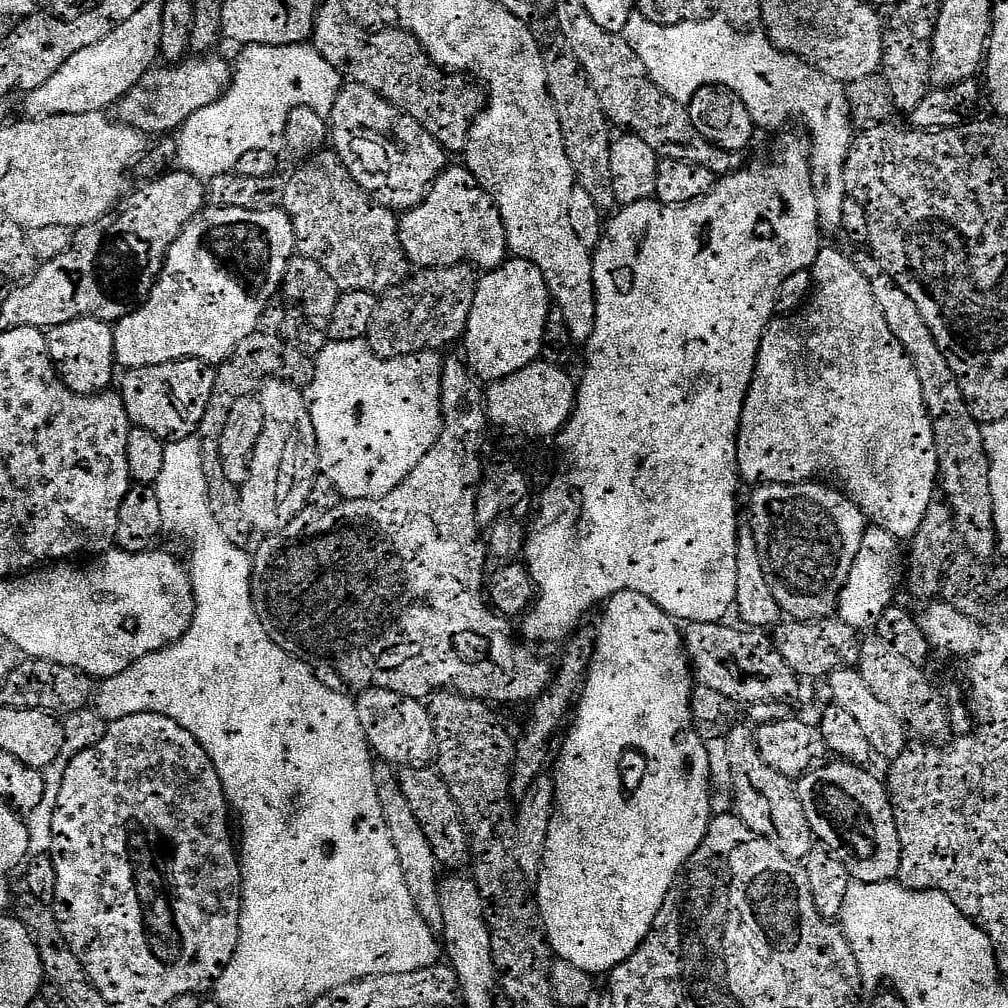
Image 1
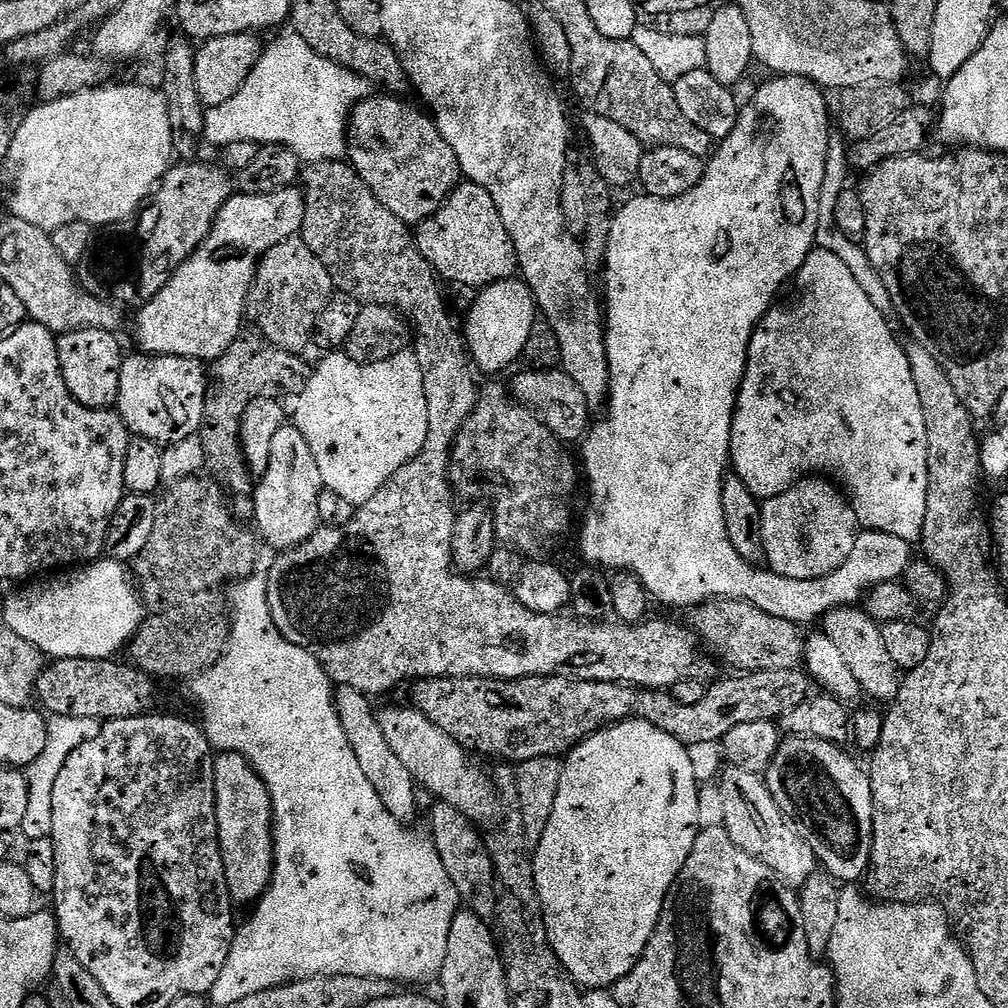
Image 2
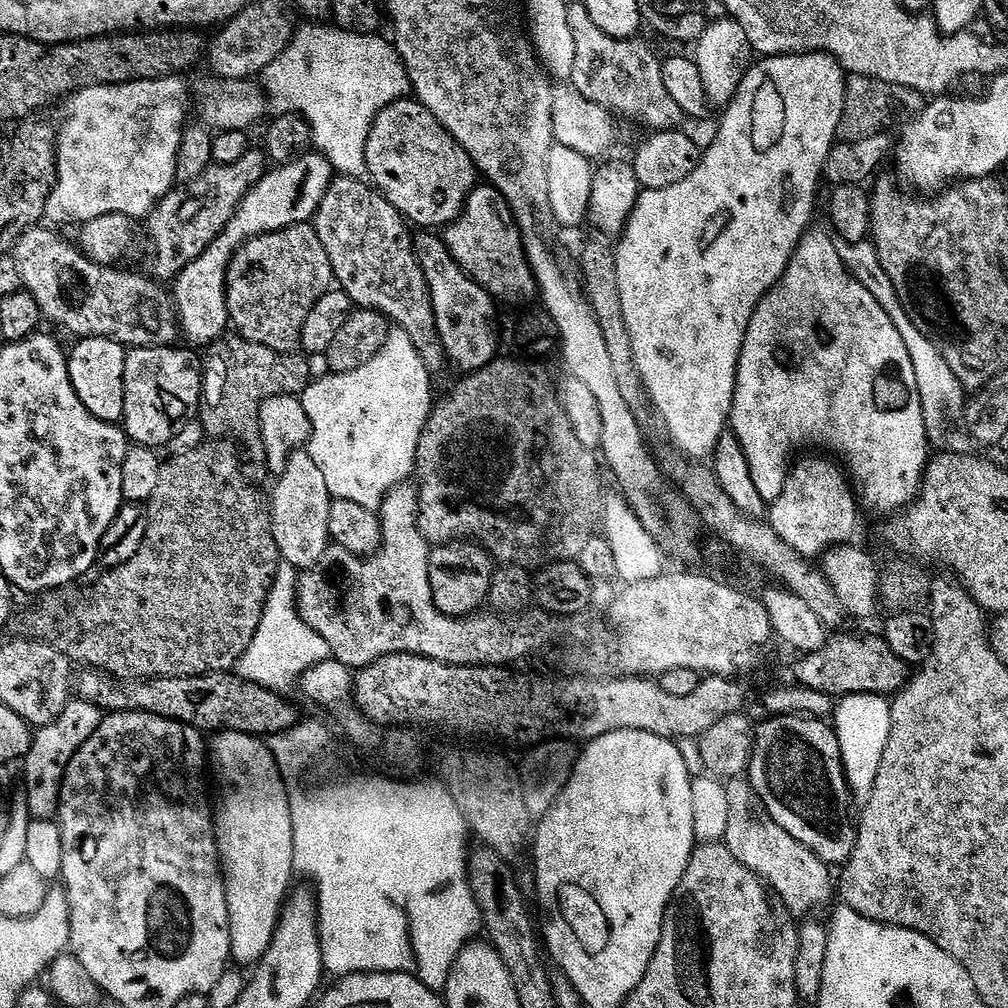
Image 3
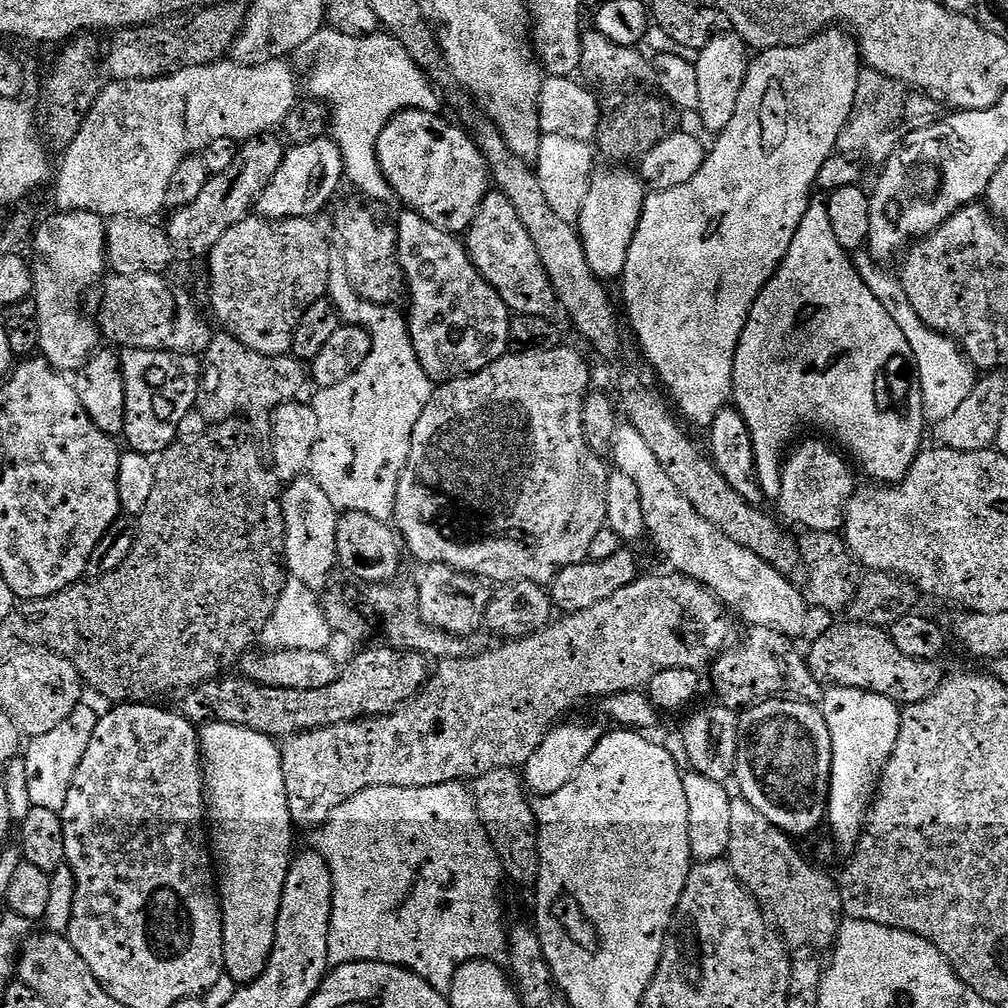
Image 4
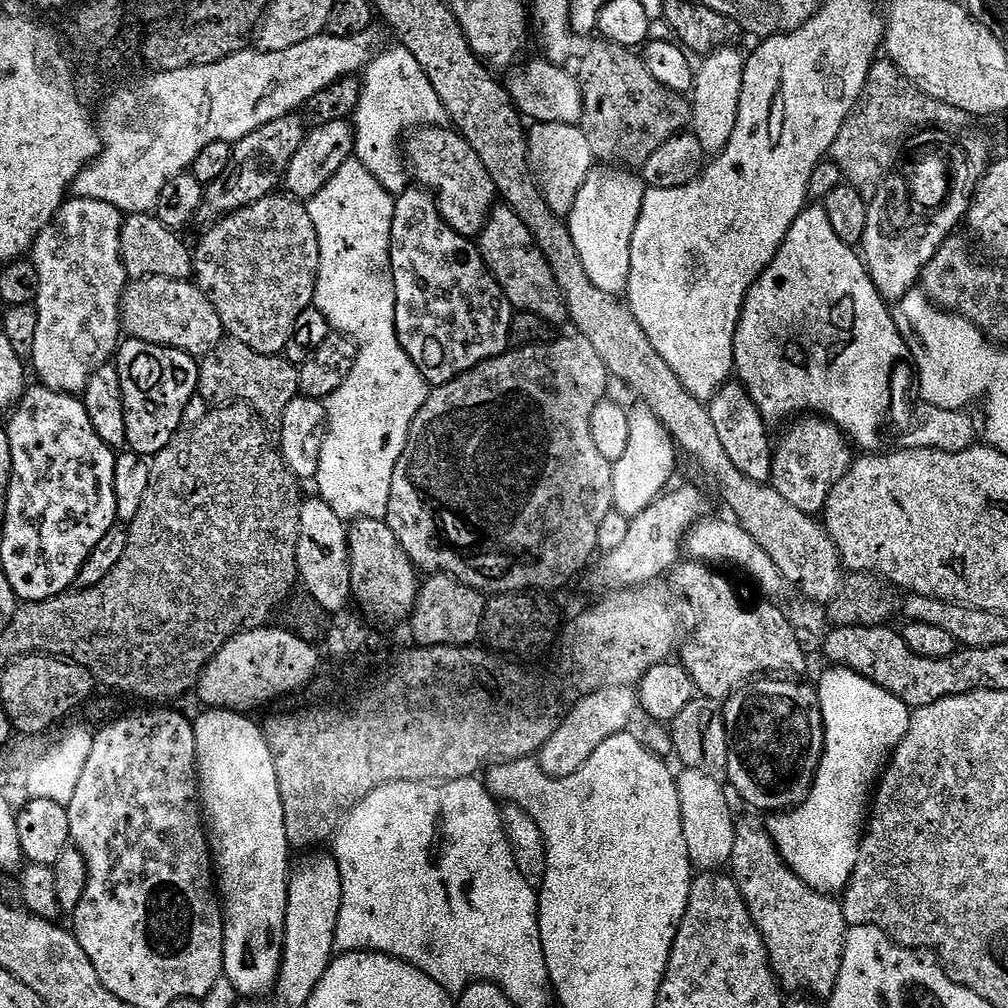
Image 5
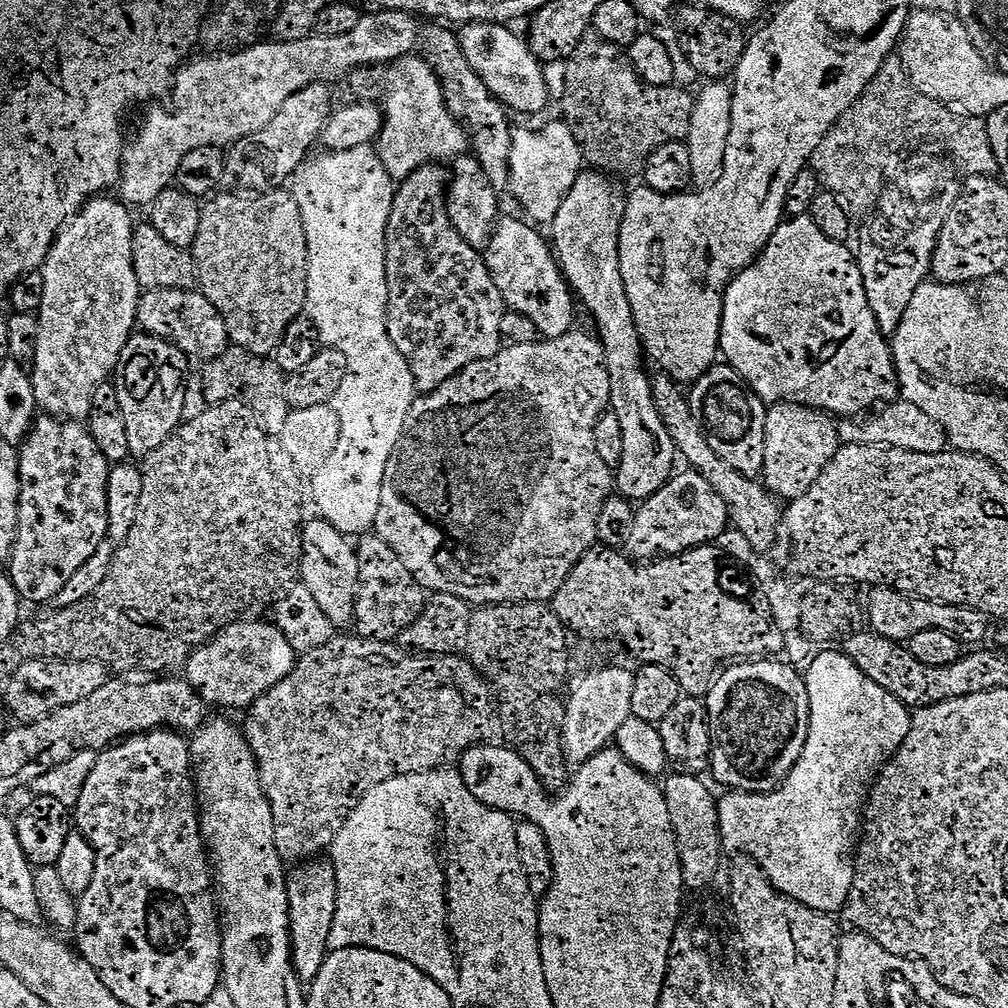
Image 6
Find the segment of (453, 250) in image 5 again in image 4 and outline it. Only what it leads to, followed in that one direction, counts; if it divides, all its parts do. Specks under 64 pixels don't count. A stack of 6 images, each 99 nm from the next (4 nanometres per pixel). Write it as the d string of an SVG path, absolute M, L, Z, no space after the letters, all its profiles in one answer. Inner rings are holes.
M411 210L401 211L400 221L395 221L396 245L400 258L400 268L404 271L408 308L406 319L408 333L412 339L414 350L418 354L418 362L422 370L437 385L446 384L450 380L457 380L463 376L471 376L473 372L481 372L482 366L468 366L478 356L468 354L468 344L458 342L456 336L450 334L450 326L446 318L442 320L440 310L440 280L466 280L470 268L476 268L468 257L467 247L460 244L455 235L438 230L438 226L430 226L422 214Z

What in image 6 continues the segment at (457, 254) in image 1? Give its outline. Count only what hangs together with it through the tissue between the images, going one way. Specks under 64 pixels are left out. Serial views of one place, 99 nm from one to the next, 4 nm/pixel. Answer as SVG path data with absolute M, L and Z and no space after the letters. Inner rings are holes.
M524 218L501 219L488 243L486 259L492 277L504 295L505 305L511 311L526 314L526 318L538 326L541 337L553 340L562 338L577 327L578 300L553 245L546 239L545 233L543 236L539 231L543 232Z

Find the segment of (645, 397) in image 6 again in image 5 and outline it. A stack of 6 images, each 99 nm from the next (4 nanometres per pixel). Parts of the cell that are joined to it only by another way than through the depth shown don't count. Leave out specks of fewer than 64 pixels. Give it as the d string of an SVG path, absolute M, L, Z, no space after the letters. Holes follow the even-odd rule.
M594 166L588 171L586 182L582 182L582 190L578 190L578 198L574 198L574 206L566 217L570 238L574 240L574 250L582 260L582 270L586 272L586 278L590 278L590 282L598 286L598 290L614 297L628 291L630 242L634 238L634 226L638 226L638 218L642 214L645 191L646 185L635 171ZM639 402L629 407L629 437L622 458L612 465L612 506L620 515L631 518L642 514L655 500L664 495L666 489L673 483L672 475L676 472L676 456L678 449L672 441L672 436L654 418L654 414Z

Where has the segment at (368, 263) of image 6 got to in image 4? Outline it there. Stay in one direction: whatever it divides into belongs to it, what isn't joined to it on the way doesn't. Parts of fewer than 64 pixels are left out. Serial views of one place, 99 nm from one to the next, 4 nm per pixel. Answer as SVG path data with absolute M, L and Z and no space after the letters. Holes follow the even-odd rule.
M340 266L333 267L328 275L326 296L333 308L348 308L352 315L349 317L358 318L360 327L365 328L372 336L372 349L363 366L353 376L346 378L346 382L338 382L338 386L333 388L321 388L315 393L316 400L313 399L310 405L318 416L318 438L311 442L310 472L318 486L326 490L326 498L330 498L330 502L334 502L334 506L341 513L362 511L373 518L388 522L396 515L394 502L398 482L408 461L414 426L418 426L418 418L422 418L422 410L426 410L430 402L434 382L418 362L418 354L412 345L403 311L395 312L395 307L364 299L350 282L347 272Z

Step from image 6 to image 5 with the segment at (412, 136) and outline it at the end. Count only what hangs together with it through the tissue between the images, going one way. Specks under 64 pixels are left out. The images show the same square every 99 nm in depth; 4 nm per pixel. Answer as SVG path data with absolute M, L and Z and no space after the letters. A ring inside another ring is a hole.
M388 46L372 57L362 73L360 101L354 113L354 156L387 192L399 194L410 184L406 160L402 155L402 141L406 134L418 128L438 128L448 123L442 98L434 94L430 78L426 78L410 50Z

